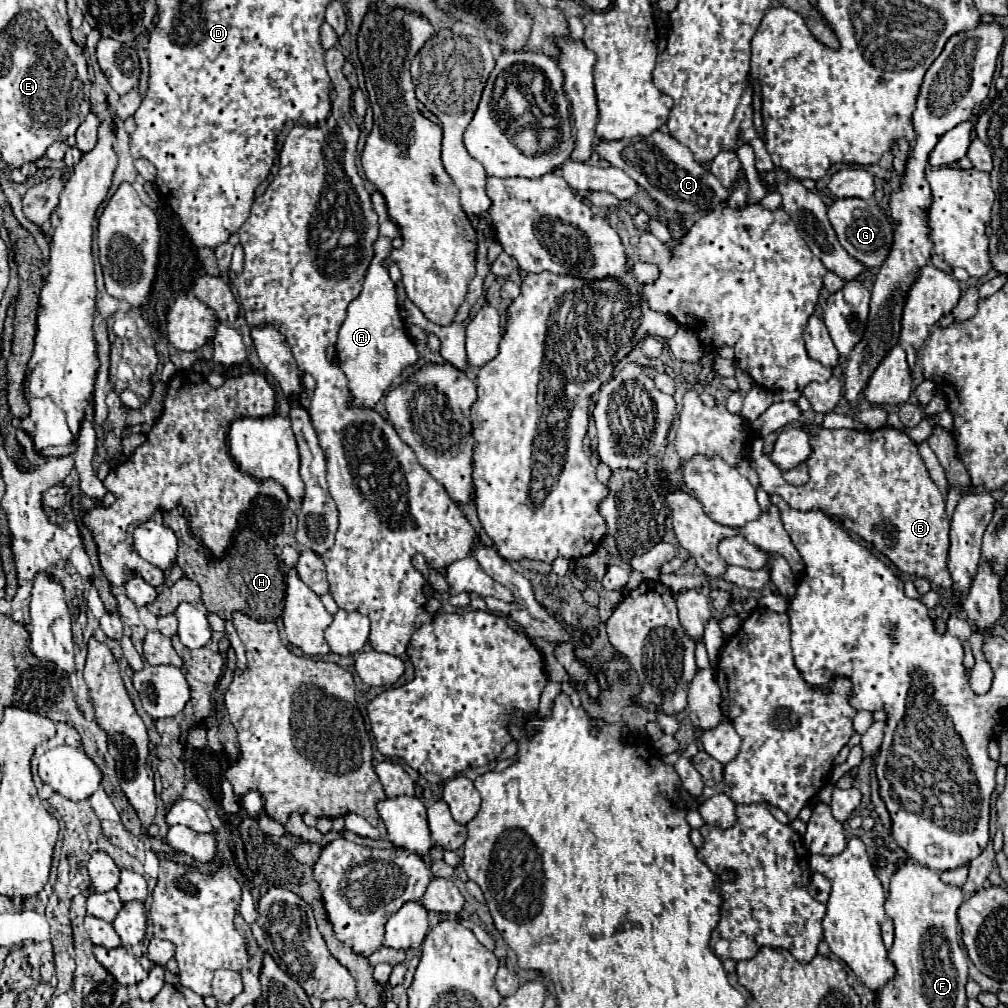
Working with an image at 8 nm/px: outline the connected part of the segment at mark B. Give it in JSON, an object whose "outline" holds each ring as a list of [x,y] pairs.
{"outline":[[[804,424],[806,432],[810,434],[812,454],[808,456],[806,464],[810,470],[810,480],[804,486],[790,486],[784,482],[782,472],[774,466],[768,456],[762,452],[762,438],[754,438],[750,444],[750,466],[756,470],[760,486],[766,494],[782,496],[790,508],[794,510],[820,510],[830,518],[842,522],[842,526],[868,544],[872,544],[880,554],[884,554],[900,572],[922,576],[944,590],[952,588],[952,578],[946,566],[948,556],[948,532],[950,520],[944,512],[944,496],[932,482],[916,444],[900,430],[884,426],[878,430],[828,430],[822,424]]]}

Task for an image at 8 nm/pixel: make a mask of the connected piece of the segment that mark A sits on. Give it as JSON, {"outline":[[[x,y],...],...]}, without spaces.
{"outline":[[[380,192],[372,194],[372,202],[374,202],[374,210],[380,216],[380,236],[374,244],[376,254],[366,272],[360,296],[354,298],[348,306],[346,320],[340,326],[338,342],[336,342],[338,364],[350,382],[350,392],[354,396],[354,404],[366,406],[366,408],[374,408],[376,402],[382,398],[382,394],[390,388],[392,380],[396,376],[400,376],[404,368],[412,366],[420,356],[418,350],[414,348],[414,342],[408,338],[408,334],[404,330],[404,320],[402,320],[400,308],[398,308],[396,286],[390,280],[388,268],[384,268],[384,262],[392,254],[390,244],[394,238],[400,236],[400,230],[390,220],[388,210],[386,210],[386,200]]]}

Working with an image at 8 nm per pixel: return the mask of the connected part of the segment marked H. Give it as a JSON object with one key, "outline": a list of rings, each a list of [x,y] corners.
{"outline":[[[162,512],[164,524],[174,530],[178,536],[178,554],[176,562],[184,570],[184,574],[194,580],[202,590],[202,604],[208,612],[218,614],[224,620],[232,618],[234,610],[248,614],[254,620],[278,620],[284,610],[286,584],[284,574],[280,570],[280,562],[276,558],[274,546],[270,546],[260,534],[254,534],[250,528],[242,528],[222,558],[206,556],[204,544],[190,534],[188,522],[184,516],[174,516],[170,512]]]}

